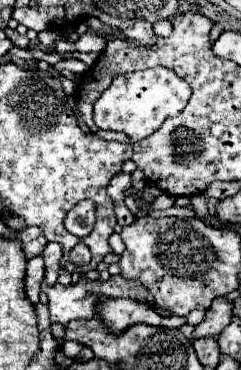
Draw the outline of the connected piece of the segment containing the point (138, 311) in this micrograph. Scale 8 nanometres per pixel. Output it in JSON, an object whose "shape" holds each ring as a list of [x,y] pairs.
{"shape":[[[107,299],[107,303],[99,303],[97,315],[111,333],[121,333],[133,323],[175,329],[185,323],[185,317],[163,317],[149,303],[141,303],[135,299]]]}

